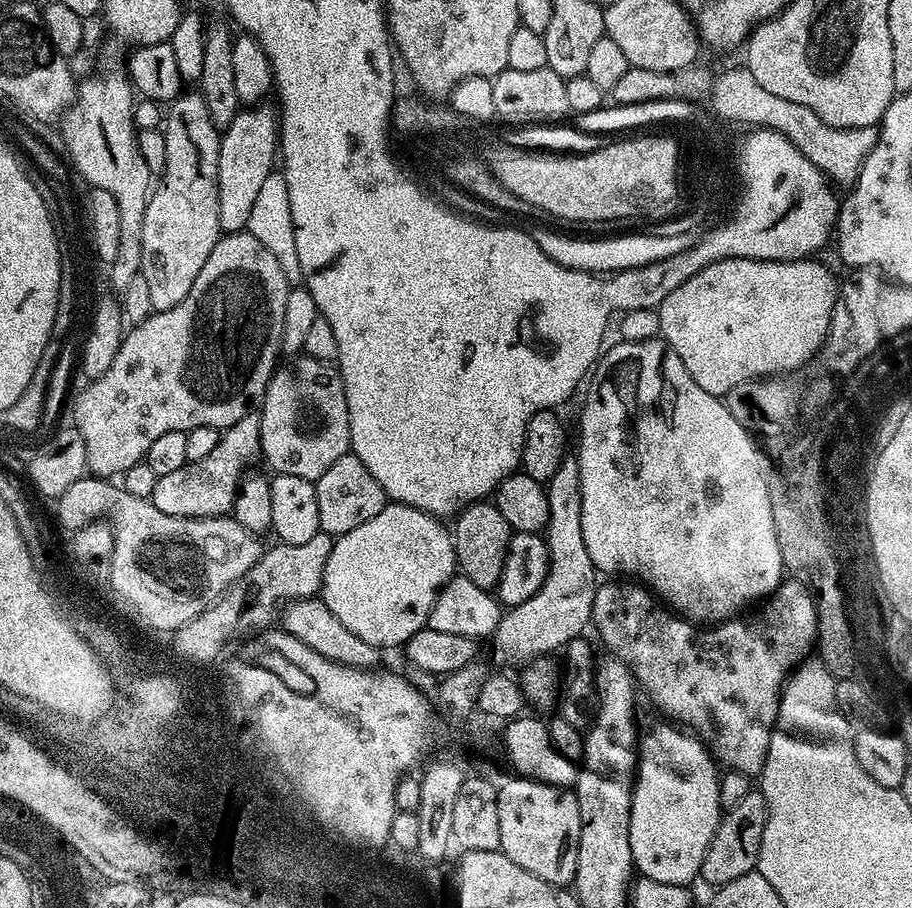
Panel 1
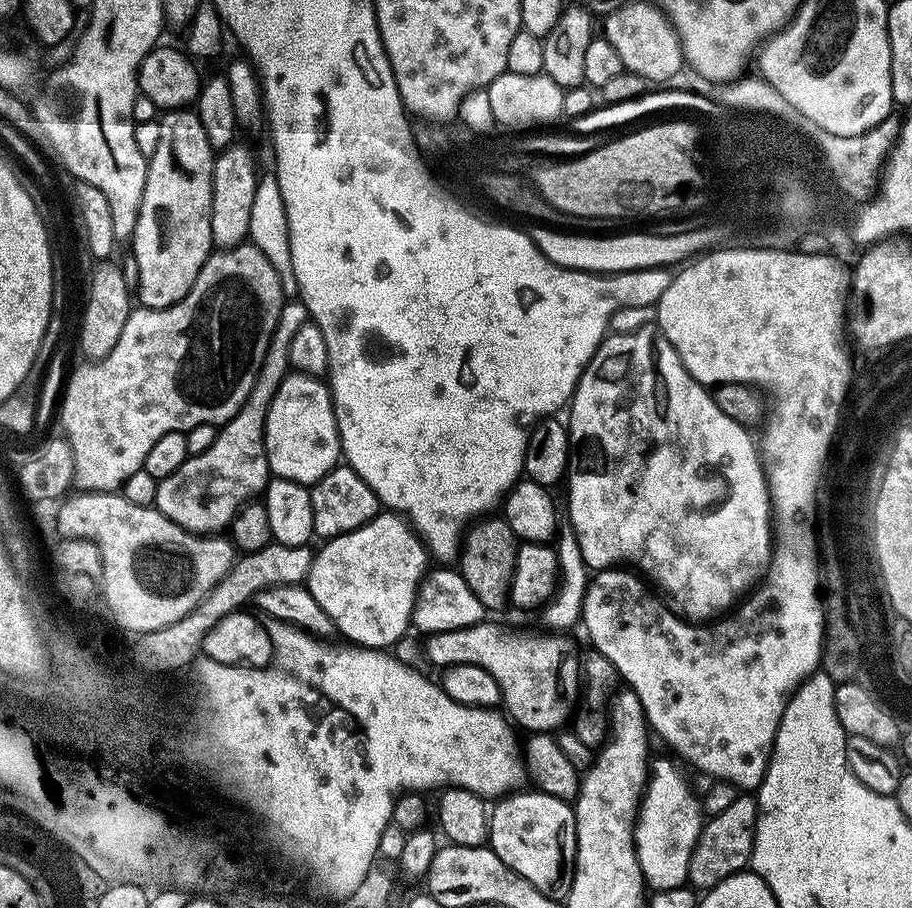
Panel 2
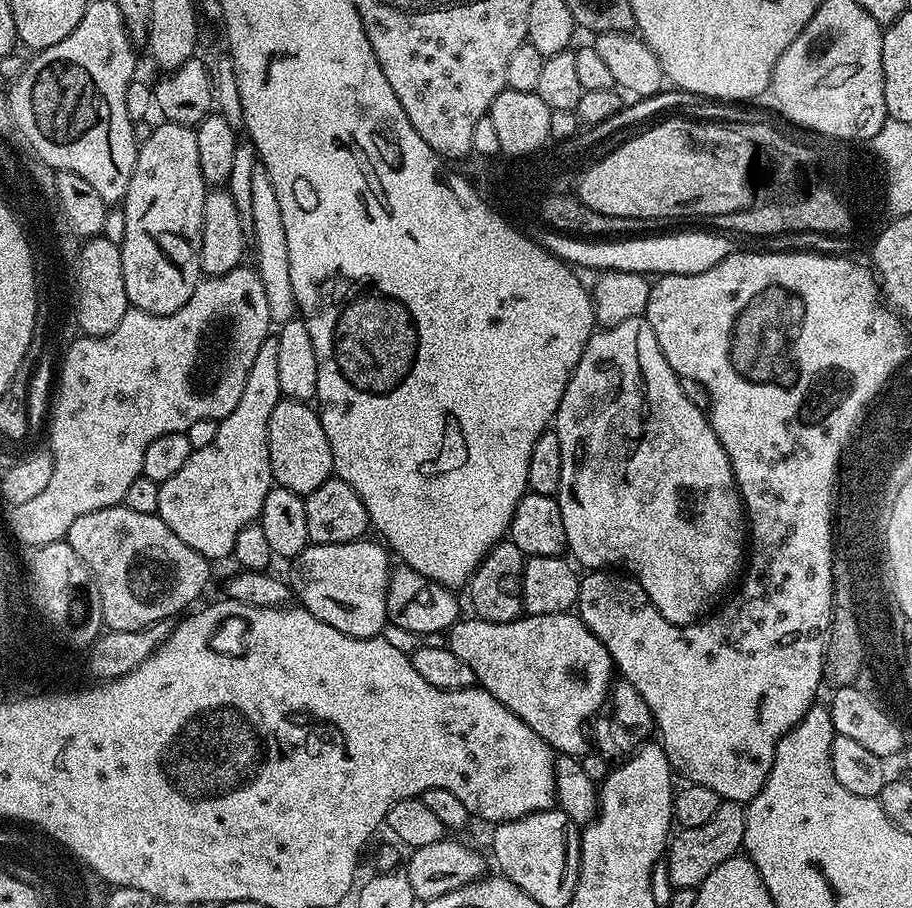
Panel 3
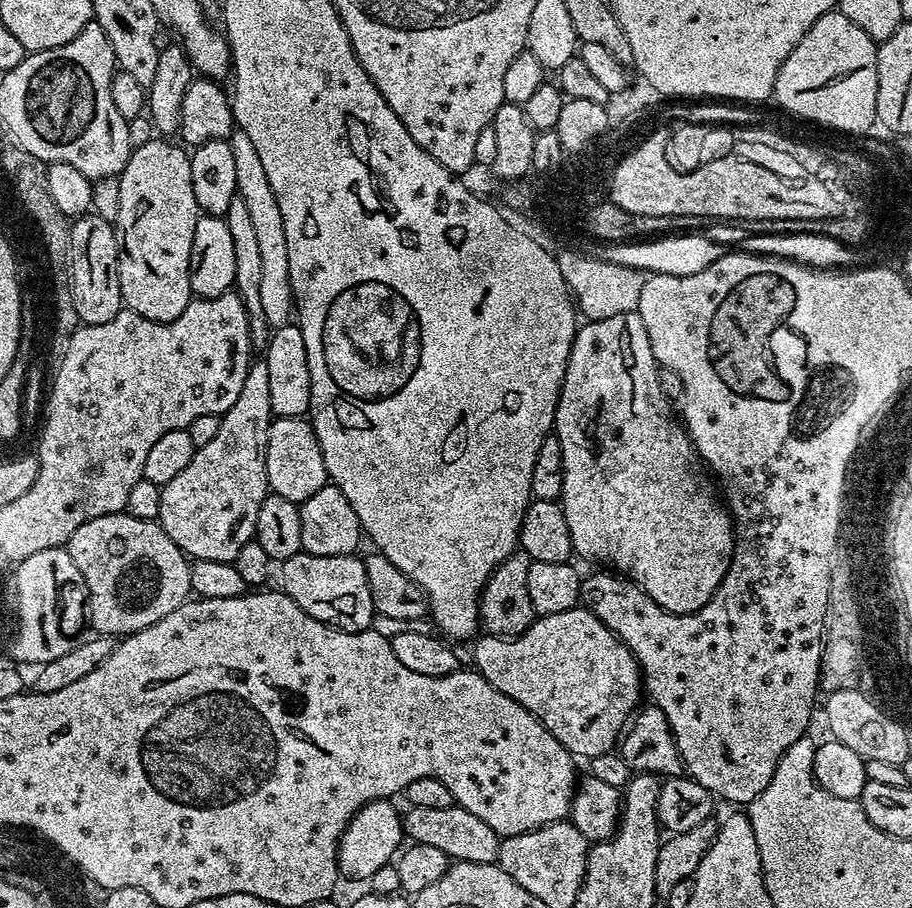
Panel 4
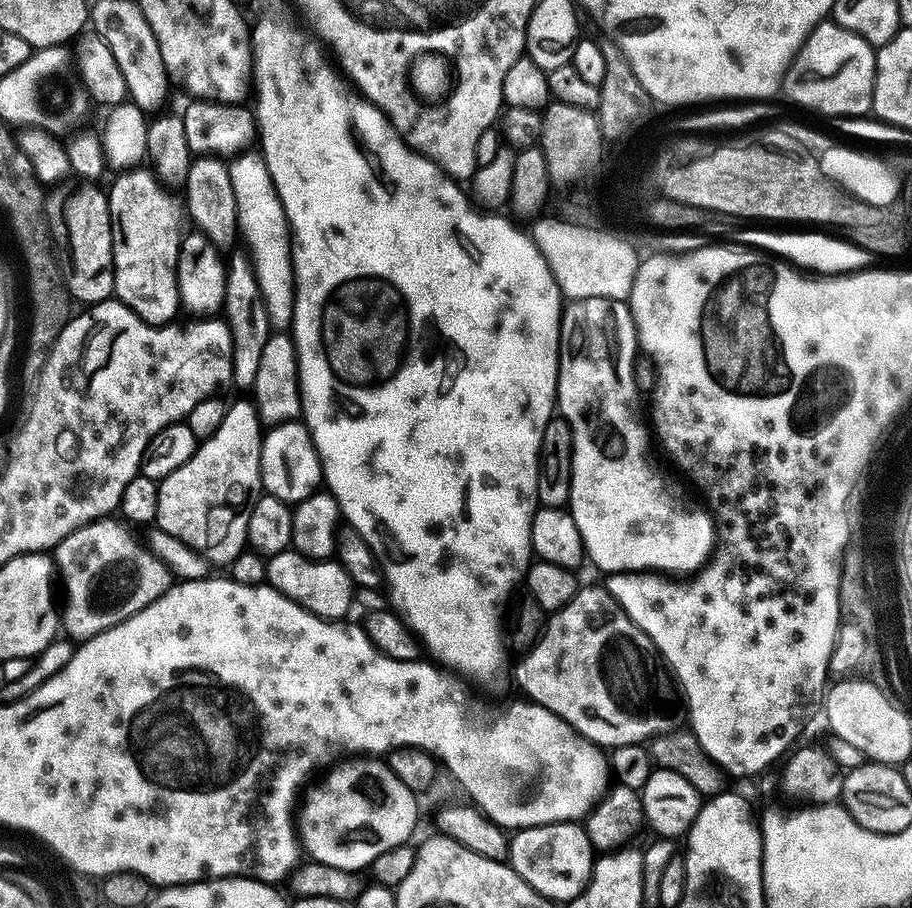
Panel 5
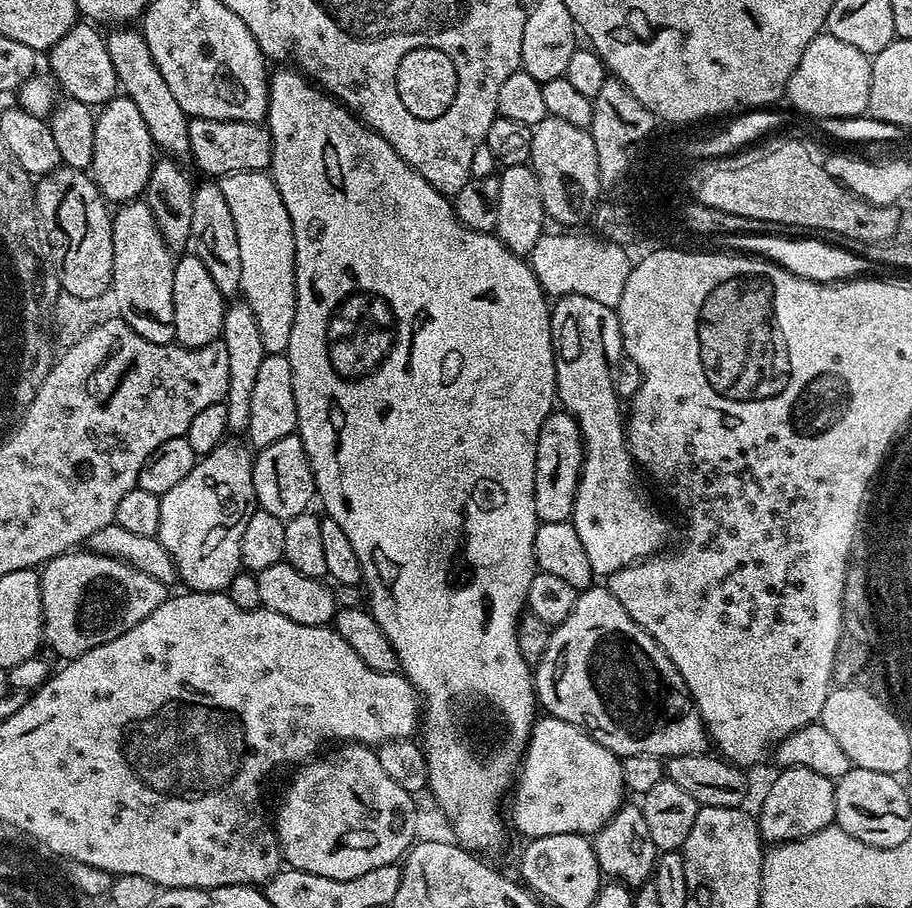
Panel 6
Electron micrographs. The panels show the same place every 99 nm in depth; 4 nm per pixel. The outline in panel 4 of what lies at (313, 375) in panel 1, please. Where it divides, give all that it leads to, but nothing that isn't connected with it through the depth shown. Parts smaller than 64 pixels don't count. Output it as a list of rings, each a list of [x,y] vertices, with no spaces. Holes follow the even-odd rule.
[[[285,416],[273,419],[266,446],[266,478],[271,495],[286,498],[289,504],[297,506],[310,498],[310,494],[318,494],[318,490],[329,483],[320,443],[307,419]]]

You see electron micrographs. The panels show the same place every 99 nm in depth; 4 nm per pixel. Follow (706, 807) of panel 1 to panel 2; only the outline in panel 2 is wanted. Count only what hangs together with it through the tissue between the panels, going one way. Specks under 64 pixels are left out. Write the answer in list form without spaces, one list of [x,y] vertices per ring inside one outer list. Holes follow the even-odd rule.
[[[668,760],[655,761],[650,774],[646,803],[636,821],[636,857],[644,875],[645,885],[652,892],[685,887],[688,862],[702,827],[701,803],[692,797],[686,781]]]

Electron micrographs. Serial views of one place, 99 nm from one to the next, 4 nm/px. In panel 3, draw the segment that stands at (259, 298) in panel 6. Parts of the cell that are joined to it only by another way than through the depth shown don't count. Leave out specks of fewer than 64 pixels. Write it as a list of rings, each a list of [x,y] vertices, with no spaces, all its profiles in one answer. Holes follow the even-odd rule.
[[[263,166],[254,170],[251,196],[254,201],[254,222],[251,239],[256,239],[256,261],[254,267],[266,290],[266,303],[270,305],[273,325],[279,326],[297,315],[294,286],[290,282],[290,254],[286,250],[286,226],[282,226],[282,209],[278,206],[278,194],[274,194],[274,182]]]

